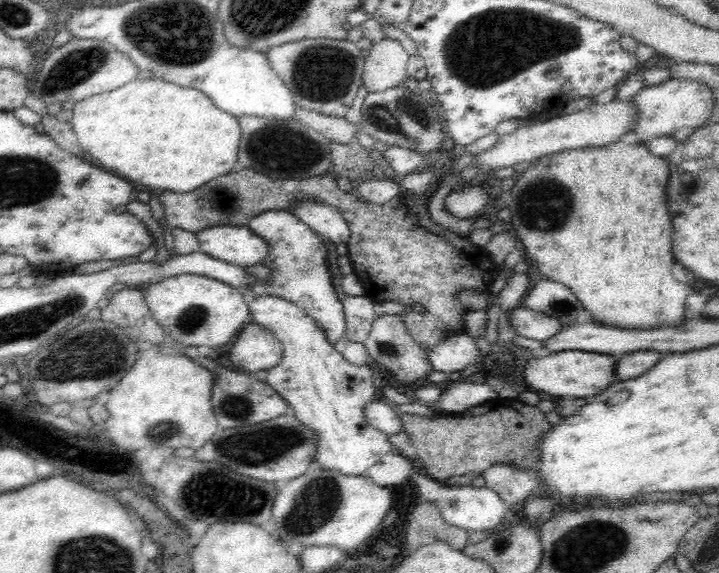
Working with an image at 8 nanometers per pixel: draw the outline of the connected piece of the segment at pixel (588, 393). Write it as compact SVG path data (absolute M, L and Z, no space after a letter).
M560 350L544 358L529 360L524 366L524 382L527 388L536 392L546 392L554 396L591 398L606 390L615 380L617 360L606 354L584 352L583 350Z

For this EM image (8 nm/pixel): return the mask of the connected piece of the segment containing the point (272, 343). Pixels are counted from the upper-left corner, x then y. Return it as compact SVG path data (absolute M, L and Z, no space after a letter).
M255 321L247 322L228 355L240 371L270 370L283 357L283 344L273 331Z

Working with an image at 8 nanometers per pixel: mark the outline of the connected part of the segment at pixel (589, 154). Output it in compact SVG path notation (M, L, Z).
M614 143L612 147L598 147L579 149L577 151L565 151L555 155L543 156L542 159L527 164L522 176L516 180L516 186L512 188L512 228L518 234L519 246L522 246L525 254L536 262L538 270L548 276L554 282L561 282L572 291L581 302L581 305L592 314L596 323L614 328L658 328L658 326L678 326L686 318L685 301L690 295L690 286L678 282L670 274L670 266L674 264L672 256L672 222L666 206L666 184L668 184L668 158L658 157L651 153L646 143Z

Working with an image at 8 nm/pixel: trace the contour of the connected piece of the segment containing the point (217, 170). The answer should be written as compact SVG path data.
M136 77L114 90L83 98L74 106L69 122L88 160L114 175L124 176L132 184L140 182L150 188L188 193L200 188L208 180L234 171L234 164L238 162L241 139L239 120L216 108L204 93L174 86L164 79Z

